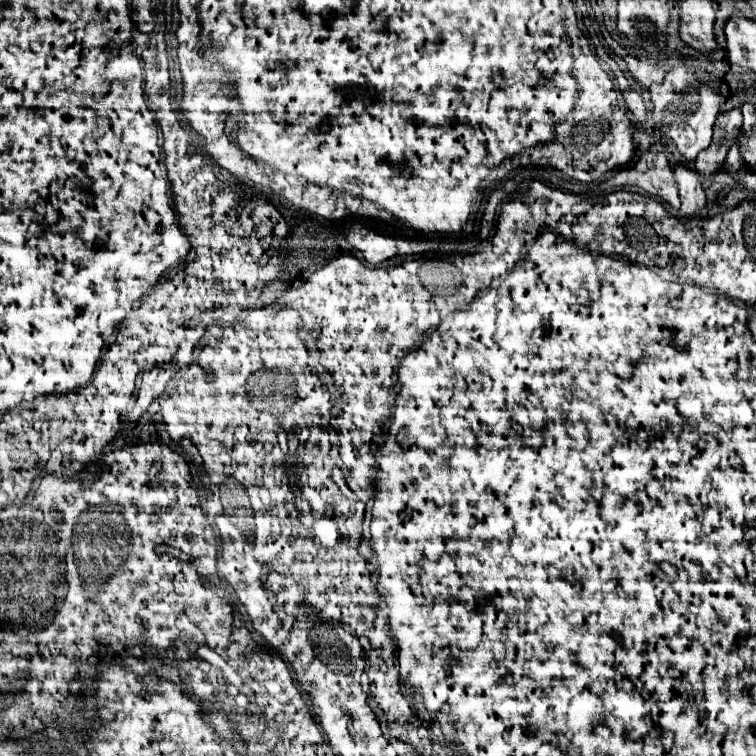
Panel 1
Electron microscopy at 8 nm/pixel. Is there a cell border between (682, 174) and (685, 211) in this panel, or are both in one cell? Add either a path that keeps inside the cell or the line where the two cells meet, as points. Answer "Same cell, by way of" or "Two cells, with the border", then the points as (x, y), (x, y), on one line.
Same cell, by way of (691, 193)

